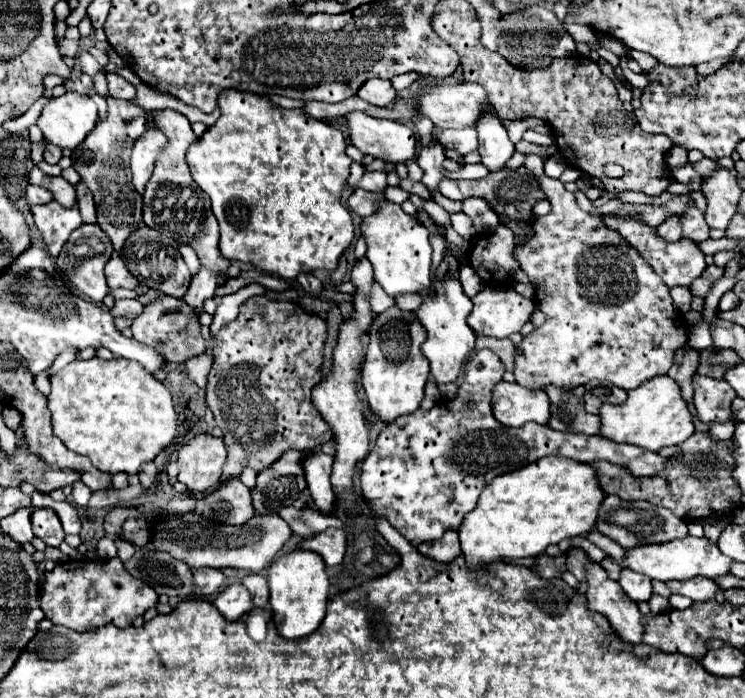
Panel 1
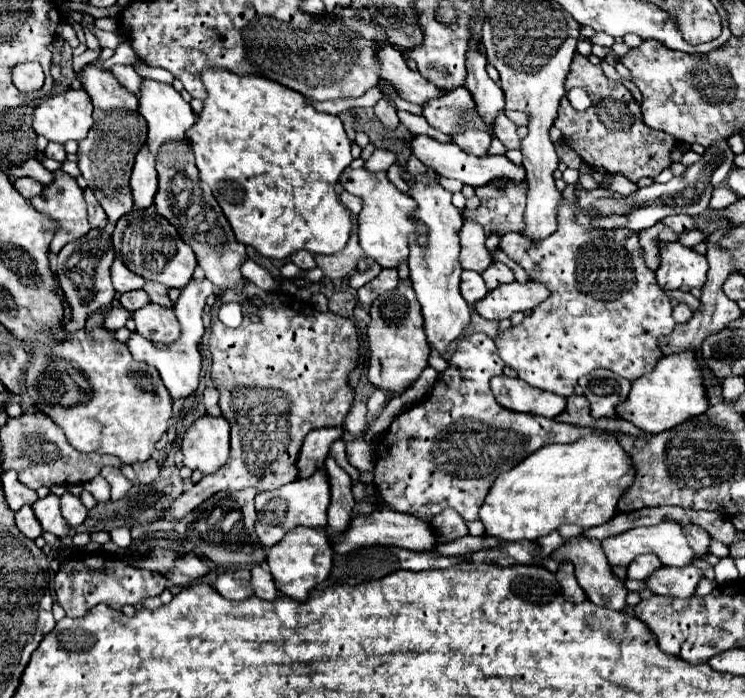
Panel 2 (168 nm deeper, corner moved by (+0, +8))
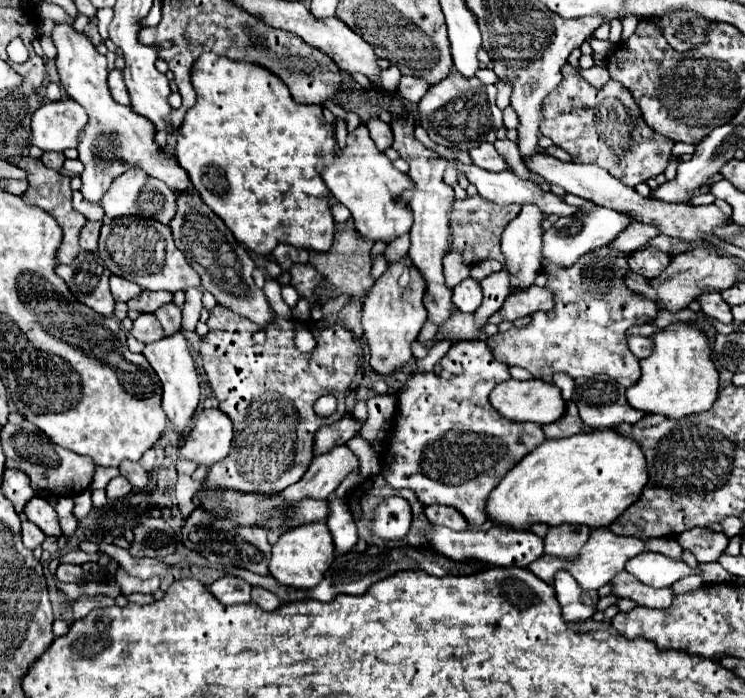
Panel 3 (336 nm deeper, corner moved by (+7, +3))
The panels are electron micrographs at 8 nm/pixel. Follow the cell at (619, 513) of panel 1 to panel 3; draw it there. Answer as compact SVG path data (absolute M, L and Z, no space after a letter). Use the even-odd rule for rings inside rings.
M701 527L684 531L678 535L677 541L684 550L694 553L700 563L716 561L728 545L728 537L724 533L712 533Z

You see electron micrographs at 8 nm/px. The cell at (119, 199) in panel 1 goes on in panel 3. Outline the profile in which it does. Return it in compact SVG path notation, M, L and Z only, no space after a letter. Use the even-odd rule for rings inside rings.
M54 23L52 41L58 51L56 69L62 87L90 115L90 121L82 129L78 141L78 159L86 167L80 175L84 183L82 195L86 197L86 201L100 203L102 195L110 189L112 181L126 169L138 164L148 175L166 183L174 193L190 191L192 183L188 179L188 173L178 165L178 161L172 155L166 155L166 151L158 149L158 143L154 143L154 123L150 123L150 119L142 119L142 115L134 115L130 107L118 105L112 99L106 83L106 57L96 51L90 39L84 33L78 33L70 23Z

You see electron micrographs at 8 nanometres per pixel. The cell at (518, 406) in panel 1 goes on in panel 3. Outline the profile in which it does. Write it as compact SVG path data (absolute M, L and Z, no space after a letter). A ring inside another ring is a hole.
M508 379L508 381L502 381L490 393L490 403L506 419L512 419L512 421L534 421L538 425L554 423L558 417L562 417L562 413L566 409L566 401L562 399L560 389L554 383L546 383L542 379L530 379L530 381Z

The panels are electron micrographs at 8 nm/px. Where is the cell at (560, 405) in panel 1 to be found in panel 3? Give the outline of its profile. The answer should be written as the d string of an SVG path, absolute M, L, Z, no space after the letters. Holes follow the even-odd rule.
M572 401L568 403L564 415L562 415L558 421L554 421L554 423L550 423L550 425L544 425L542 429L544 429L546 439L560 439L560 437L570 437L570 435L582 433L582 431L590 431L590 429L582 423L582 419L578 417L578 409L576 409L576 405L574 405Z

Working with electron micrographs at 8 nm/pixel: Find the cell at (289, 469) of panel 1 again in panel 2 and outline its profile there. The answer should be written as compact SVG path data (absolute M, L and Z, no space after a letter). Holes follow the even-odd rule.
M317 428L317 430L311 430L307 434L307 438L303 440L303 446L301 446L297 462L295 462L295 466L299 470L297 478L309 478L315 470L321 470L331 442L341 438L341 434L343 434L341 428Z

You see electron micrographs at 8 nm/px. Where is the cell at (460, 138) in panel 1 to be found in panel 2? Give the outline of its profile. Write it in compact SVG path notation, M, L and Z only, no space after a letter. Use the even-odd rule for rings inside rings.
M461 128L457 132L453 132L453 144L457 144L463 152L475 154L475 156L485 156L487 148L489 148L489 136L485 130L477 130L477 128Z

